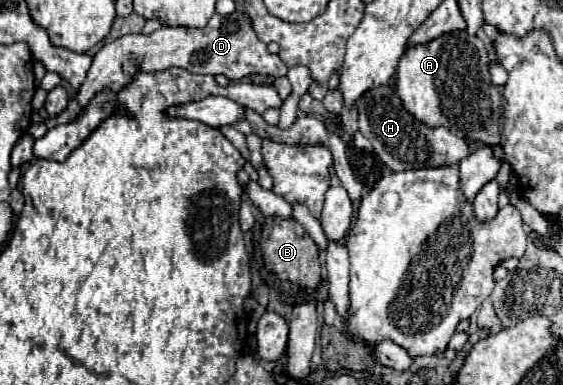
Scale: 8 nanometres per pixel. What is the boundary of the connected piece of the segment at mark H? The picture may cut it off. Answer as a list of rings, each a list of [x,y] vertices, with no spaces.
[[[381,86],[363,94],[357,102],[359,110],[359,132],[367,136],[381,160],[395,172],[415,168],[437,168],[459,164],[469,156],[469,146],[463,138],[453,136],[447,128],[429,128],[415,120],[401,104],[395,88]]]

